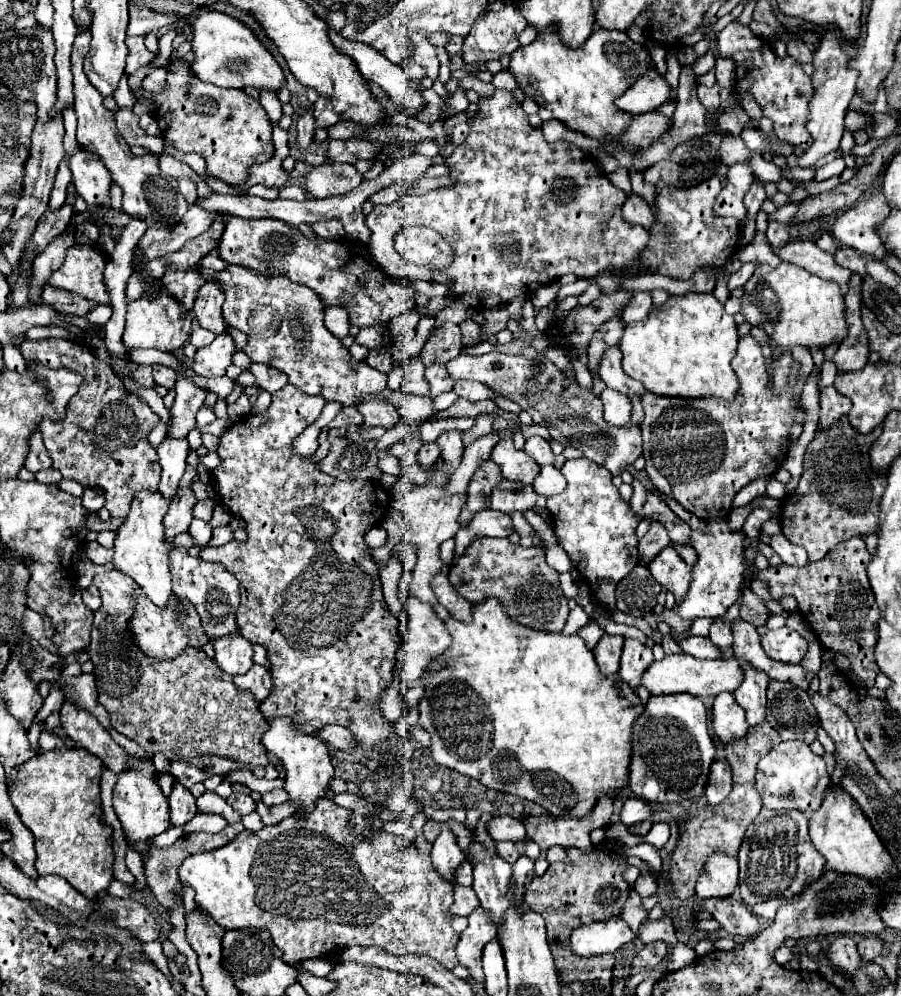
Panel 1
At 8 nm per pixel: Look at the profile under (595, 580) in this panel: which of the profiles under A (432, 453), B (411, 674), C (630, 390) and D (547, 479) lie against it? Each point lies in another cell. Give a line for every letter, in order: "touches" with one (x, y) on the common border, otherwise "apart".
A: apart
B: apart
C: apart
D: touches (564, 488)

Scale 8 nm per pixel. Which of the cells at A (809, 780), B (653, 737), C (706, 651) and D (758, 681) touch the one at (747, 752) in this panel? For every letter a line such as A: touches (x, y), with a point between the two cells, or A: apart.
A: touches (760, 760)
B: touches (730, 768)
C: apart
D: touches (758, 724)

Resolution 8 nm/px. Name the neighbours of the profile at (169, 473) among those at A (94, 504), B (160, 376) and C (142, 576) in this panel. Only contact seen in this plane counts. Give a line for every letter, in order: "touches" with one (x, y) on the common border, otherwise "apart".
A: apart
B: apart
C: touches (162, 495)

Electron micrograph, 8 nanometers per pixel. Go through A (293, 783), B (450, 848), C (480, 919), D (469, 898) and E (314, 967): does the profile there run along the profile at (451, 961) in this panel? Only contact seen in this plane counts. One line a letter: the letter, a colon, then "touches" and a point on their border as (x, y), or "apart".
A: touches (311, 811)
B: touches (438, 872)
C: touches (455, 950)
D: touches (452, 902)
E: touches (311, 958)

